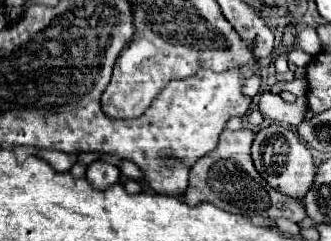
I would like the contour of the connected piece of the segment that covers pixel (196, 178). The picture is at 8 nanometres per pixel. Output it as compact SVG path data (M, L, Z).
M225 129L219 137L219 145L213 153L201 157L189 173L189 187L183 195L183 201L187 205L197 205L197 203L213 203L221 207L223 211L245 215L245 217L269 217L269 219L279 219L287 217L295 223L301 223L307 217L305 207L293 199L285 197L279 191L273 191L267 181L257 173L253 159L251 159L251 143L255 139L255 133L249 129L239 129L239 131L229 131Z

